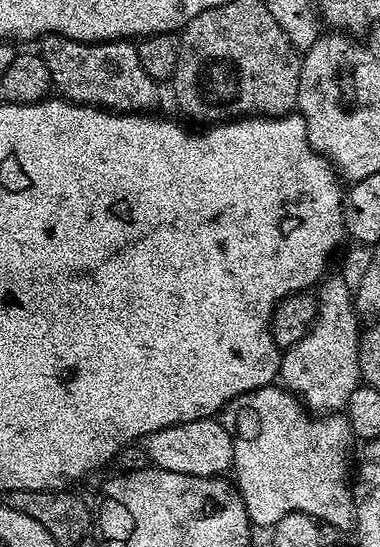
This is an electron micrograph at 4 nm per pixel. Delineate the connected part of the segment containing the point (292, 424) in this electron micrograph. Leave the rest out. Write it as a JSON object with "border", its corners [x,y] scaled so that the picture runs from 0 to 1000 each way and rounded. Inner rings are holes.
{"border":[[[711,704],[600,733],[576,768],[613,810],[613,879],[668,962],[718,963],[766,938],[811,940],[905,971],[932,962],[918,832],[934,803],[905,757],[821,759],[742,706]]]}

